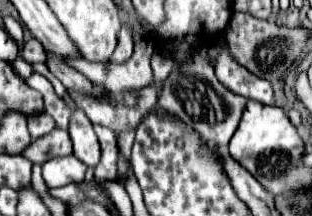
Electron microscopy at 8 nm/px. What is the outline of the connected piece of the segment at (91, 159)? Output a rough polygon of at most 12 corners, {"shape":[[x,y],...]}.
{"shape":[[65,102],[75,112],[69,124],[73,154],[85,166],[99,164],[101,150],[89,118]]}

